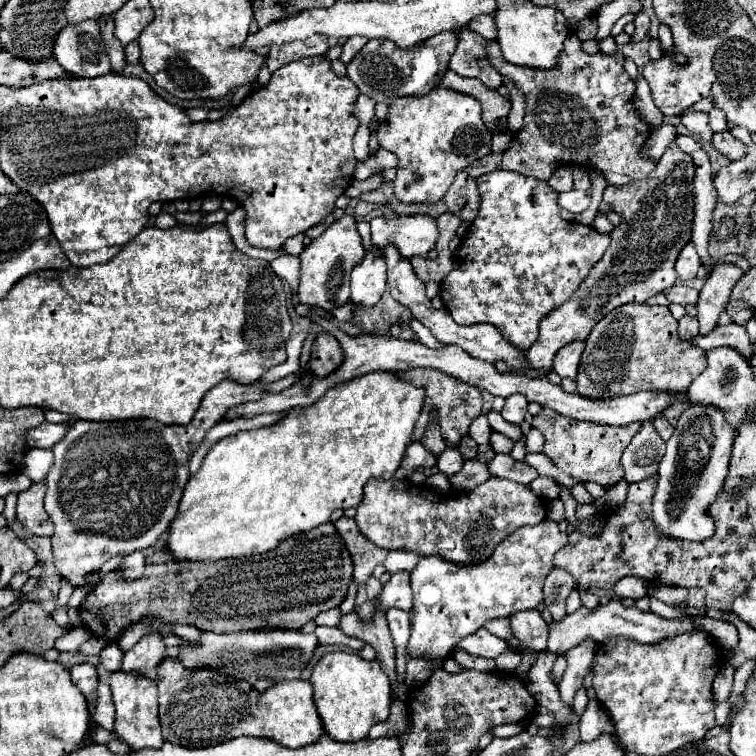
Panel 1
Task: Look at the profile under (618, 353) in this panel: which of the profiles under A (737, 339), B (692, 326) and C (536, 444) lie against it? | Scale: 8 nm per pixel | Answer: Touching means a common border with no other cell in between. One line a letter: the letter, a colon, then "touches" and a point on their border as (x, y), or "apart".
A: touches (697, 346)
B: touches (679, 335)
C: apart

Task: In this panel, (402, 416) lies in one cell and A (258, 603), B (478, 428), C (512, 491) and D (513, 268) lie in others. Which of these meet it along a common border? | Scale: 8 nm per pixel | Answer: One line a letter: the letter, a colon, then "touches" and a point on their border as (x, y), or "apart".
A: touches (242, 558)
B: apart
C: touches (367, 481)
D: apart

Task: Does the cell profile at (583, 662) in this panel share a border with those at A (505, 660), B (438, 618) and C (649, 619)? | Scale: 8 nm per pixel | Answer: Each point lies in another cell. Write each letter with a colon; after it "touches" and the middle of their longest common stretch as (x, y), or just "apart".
A: apart
B: apart
C: touches (583, 641)

